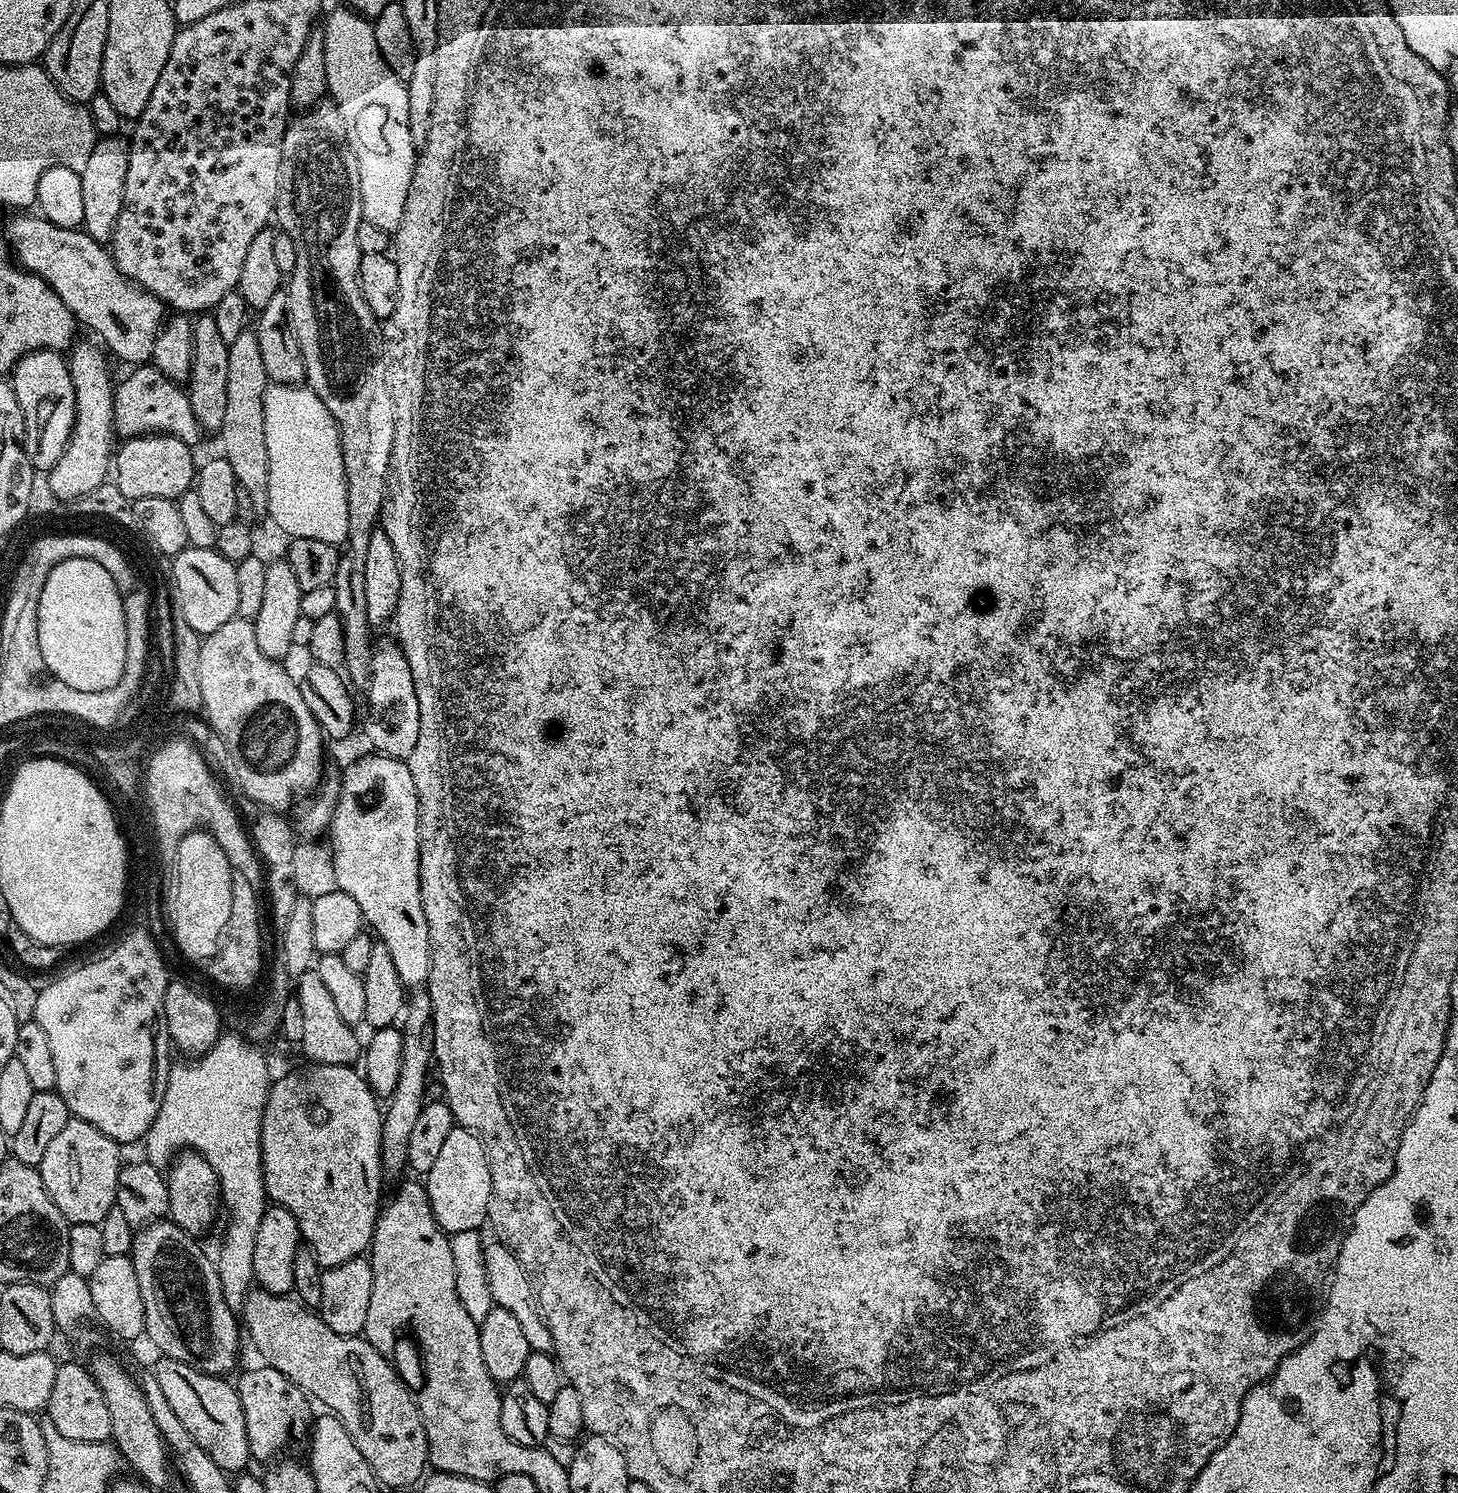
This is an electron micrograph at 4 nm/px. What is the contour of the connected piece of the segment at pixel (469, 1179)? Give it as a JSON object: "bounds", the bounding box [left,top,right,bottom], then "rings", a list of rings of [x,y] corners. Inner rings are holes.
{"bounds":[426,1126,492,1234],"rings":[[[453,1126],[434,1166],[430,1166],[426,1174],[426,1187],[430,1210],[433,1211],[437,1226],[441,1230],[451,1234],[475,1232],[485,1227],[488,1219],[488,1203],[492,1193],[492,1179],[486,1150],[473,1132]]]}

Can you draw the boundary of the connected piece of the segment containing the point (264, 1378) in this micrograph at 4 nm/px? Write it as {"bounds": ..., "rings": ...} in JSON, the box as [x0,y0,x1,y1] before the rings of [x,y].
{"bounds":[234,1366,310,1462],"rings":[[[267,1366],[248,1368],[237,1380],[234,1387],[242,1406],[246,1409],[248,1421],[248,1445],[252,1451],[252,1460],[272,1462],[281,1455],[284,1443],[292,1436],[292,1431],[307,1433],[310,1428],[308,1400],[304,1389],[299,1388],[286,1374]]]}

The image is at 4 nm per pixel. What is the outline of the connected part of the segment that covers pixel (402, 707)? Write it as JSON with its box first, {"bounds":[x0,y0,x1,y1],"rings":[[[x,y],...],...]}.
{"bounds":[364,638,418,761],"rings":[[[389,638],[375,645],[372,650],[372,673],[366,689],[368,695],[368,721],[364,728],[368,731],[368,740],[381,756],[389,756],[395,760],[407,761],[408,755],[418,746],[418,694],[414,690],[414,674],[410,674],[410,662],[406,662],[406,654],[395,639]]]}

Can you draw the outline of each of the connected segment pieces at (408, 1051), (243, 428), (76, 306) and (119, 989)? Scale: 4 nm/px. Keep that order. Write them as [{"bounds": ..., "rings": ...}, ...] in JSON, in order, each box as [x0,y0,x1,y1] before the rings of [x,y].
[{"bounds":[380,990,434,1171],"rings":[[[416,990],[407,997],[406,1011],[402,1016],[404,1045],[402,1046],[401,1074],[398,1086],[394,1086],[392,1095],[386,1104],[386,1111],[380,1125],[380,1163],[383,1171],[405,1171],[408,1163],[408,1143],[414,1122],[426,1103],[424,1087],[428,1084],[428,1067],[434,1064],[432,1054],[432,1003],[427,991]]]},{"bounds":[218,329,270,508],"rings":[[[244,329],[229,345],[227,405],[218,436],[222,438],[222,454],[234,469],[236,483],[250,497],[254,508],[269,506],[269,451],[266,450],[265,390],[270,383],[262,361],[255,331]]]},{"bounds":[5,214,166,366],"rings":[[[18,214],[12,219],[7,228],[5,237],[9,247],[25,271],[30,271],[47,281],[55,293],[62,298],[62,302],[70,307],[76,320],[84,327],[90,328],[106,344],[105,349],[120,360],[139,366],[149,363],[152,358],[154,342],[163,328],[166,318],[165,305],[156,296],[150,295],[144,288],[138,287],[128,280],[117,269],[111,251],[99,240],[94,240],[83,229],[58,227],[45,217],[28,216],[32,214]]]},{"bounds":[35,930,170,1146],"rings":[[[147,930],[141,932],[128,932],[120,936],[124,944],[111,946],[107,949],[105,956],[100,956],[97,960],[92,960],[89,964],[84,964],[81,968],[76,968],[73,972],[68,972],[65,976],[60,976],[57,980],[52,980],[48,985],[41,987],[37,994],[37,1010],[35,1020],[38,1026],[42,1026],[42,1031],[46,1034],[46,1039],[50,1041],[50,1050],[54,1057],[54,1067],[58,1074],[58,1082],[55,1091],[60,1093],[60,1097],[66,1102],[69,1113],[77,1120],[90,1122],[90,1126],[98,1126],[102,1134],[106,1134],[110,1139],[116,1141],[121,1146],[127,1146],[135,1142],[143,1141],[147,1136],[158,1110],[162,1106],[162,1098],[166,1094],[168,1085],[168,1070],[170,1059],[168,1060],[168,1048],[170,1052],[170,1041],[168,1038],[168,1027],[164,1017],[164,999],[166,998],[166,986],[170,979],[169,965],[160,956],[159,948],[155,944],[154,938]]]}]

